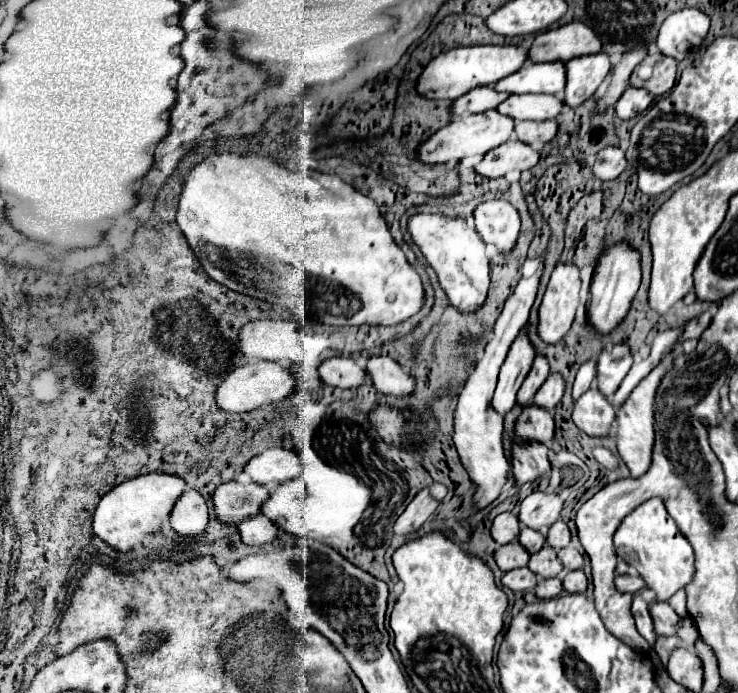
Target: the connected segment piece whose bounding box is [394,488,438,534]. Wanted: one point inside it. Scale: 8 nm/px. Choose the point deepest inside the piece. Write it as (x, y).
(422, 506)

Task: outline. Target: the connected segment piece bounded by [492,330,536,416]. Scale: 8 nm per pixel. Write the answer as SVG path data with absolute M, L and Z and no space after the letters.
M522 330L518 334L518 338L514 340L506 362L502 364L500 370L500 380L492 398L492 408L504 416L506 412L510 412L510 408L514 408L516 404L516 392L520 390L524 378L528 376L532 362L534 362L534 348L526 336L526 332Z

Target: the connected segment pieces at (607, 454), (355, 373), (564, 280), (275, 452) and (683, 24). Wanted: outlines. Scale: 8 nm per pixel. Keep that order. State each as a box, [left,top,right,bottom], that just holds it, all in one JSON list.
[[592,446,622,470],[318,358,366,388],[538,262,580,344],[244,448,300,484],[658,8,710,60]]

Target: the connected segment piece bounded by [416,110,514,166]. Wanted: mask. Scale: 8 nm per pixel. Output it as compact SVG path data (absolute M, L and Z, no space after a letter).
M496 110L482 112L482 114L470 114L470 116L464 116L460 120L446 124L438 132L434 132L428 140L424 140L416 150L416 158L422 164L430 164L430 166L434 166L434 164L454 164L454 162L460 162L462 158L486 154L488 150L504 144L506 140L510 140L512 128L514 128L514 122L508 116L498 114Z

